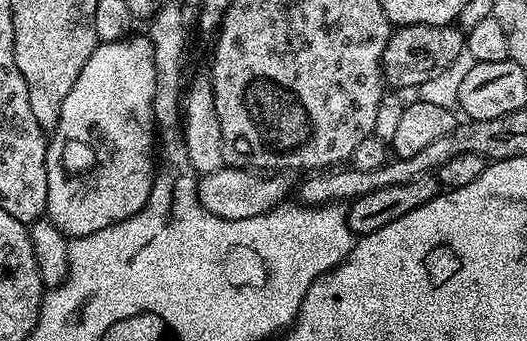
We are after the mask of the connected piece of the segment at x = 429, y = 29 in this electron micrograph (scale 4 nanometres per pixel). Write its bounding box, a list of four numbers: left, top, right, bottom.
[383,24,465,88]

